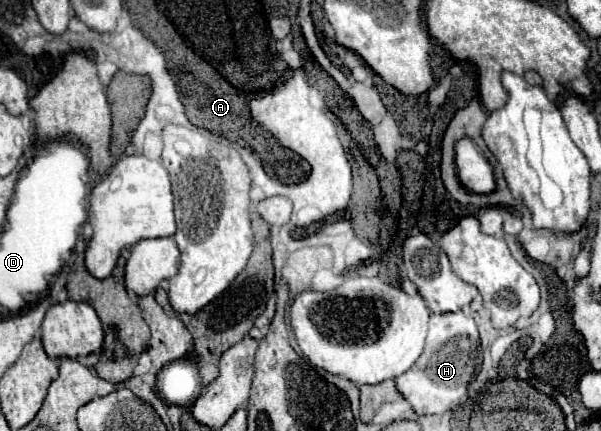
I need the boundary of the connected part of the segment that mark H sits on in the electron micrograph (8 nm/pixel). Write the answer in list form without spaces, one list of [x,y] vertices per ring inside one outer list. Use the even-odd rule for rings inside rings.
[[[459,313],[431,315],[425,351],[417,363],[395,379],[401,395],[411,403],[417,415],[451,411],[467,393],[467,385],[475,379],[481,361],[481,343],[473,317]]]

